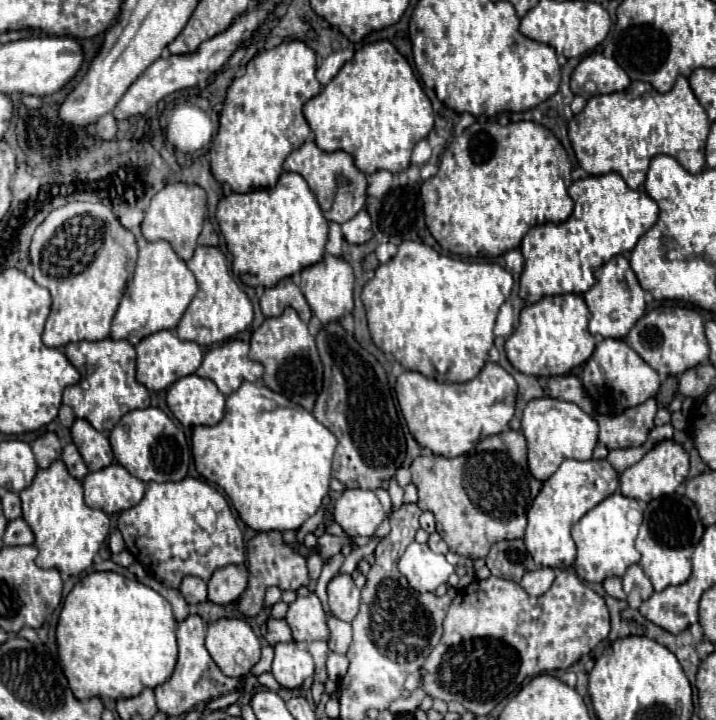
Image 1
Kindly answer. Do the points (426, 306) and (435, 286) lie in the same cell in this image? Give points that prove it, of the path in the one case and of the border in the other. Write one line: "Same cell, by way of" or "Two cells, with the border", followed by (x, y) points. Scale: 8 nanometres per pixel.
Same cell, by way of (430, 296)

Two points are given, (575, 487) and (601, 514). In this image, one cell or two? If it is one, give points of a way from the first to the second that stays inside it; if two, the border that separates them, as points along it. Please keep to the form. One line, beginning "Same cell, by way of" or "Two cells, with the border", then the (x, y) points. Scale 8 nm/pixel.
Two cells, with the border (572, 569), (576, 558), (576, 544), (571, 534), (572, 527), (589, 510), (595, 508), (605, 498), (620, 491)

